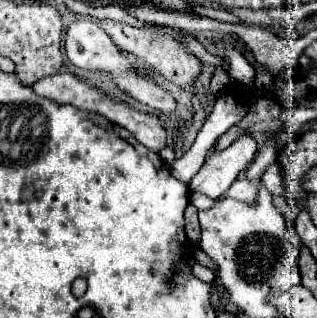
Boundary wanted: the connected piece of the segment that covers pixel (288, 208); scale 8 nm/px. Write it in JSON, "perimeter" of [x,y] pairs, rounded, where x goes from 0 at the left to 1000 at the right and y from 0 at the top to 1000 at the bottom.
{"perimeter":[[[861,616],[861,642],[868,654],[880,654],[880,667],[899,679],[899,698],[912,704],[912,717],[931,717],[931,686],[937,686],[937,667],[943,667],[943,648],[912,635],[905,623],[893,616]]]}

